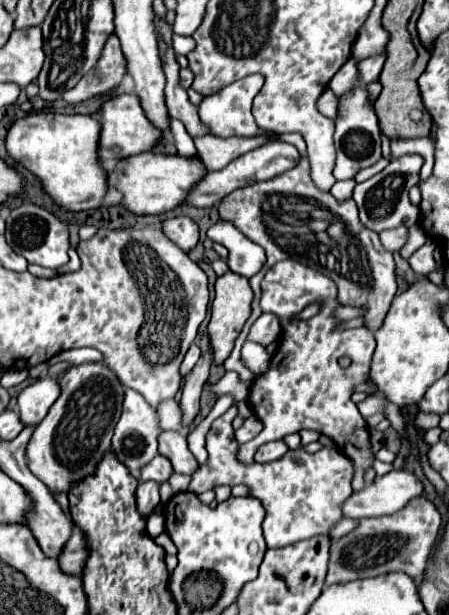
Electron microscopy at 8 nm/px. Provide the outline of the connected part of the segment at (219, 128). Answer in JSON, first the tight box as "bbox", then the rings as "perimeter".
{"bbox":[199,74,264,138],"perimeter":[[[251,74],[251,76],[243,78],[243,80],[237,80],[235,84],[229,84],[221,92],[203,98],[203,102],[199,104],[199,116],[211,128],[211,134],[221,136],[221,138],[263,134],[263,130],[255,124],[255,120],[251,116],[251,102],[253,102],[253,98],[257,96],[257,92],[261,90],[263,84],[264,77],[261,74]]]}

